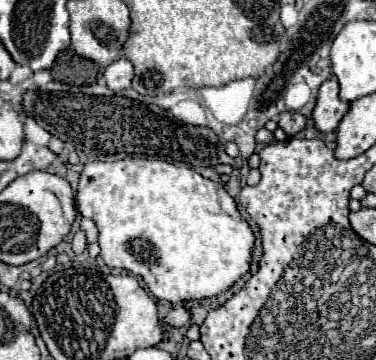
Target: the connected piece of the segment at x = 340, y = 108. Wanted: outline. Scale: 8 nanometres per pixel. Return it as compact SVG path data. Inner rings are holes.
M335 75L331 79L327 79L317 95L317 105L313 109L313 121L315 127L323 133L331 133L337 129L337 125L341 123L343 115L349 111L351 103L339 99L339 81L335 79Z

